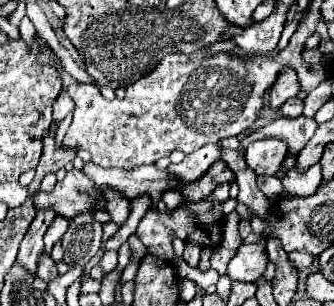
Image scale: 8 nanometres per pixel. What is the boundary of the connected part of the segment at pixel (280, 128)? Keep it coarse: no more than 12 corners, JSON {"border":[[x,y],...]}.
{"border":[[307,116],[277,118],[247,134],[241,148],[259,138],[281,138],[299,154],[313,138],[317,122]]}

